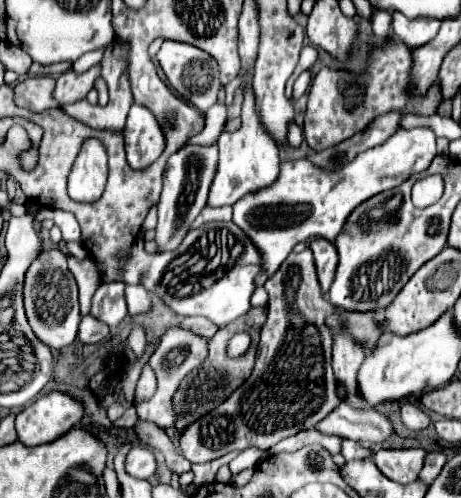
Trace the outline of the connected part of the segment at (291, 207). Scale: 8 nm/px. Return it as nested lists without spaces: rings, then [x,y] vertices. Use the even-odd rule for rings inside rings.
[[[400,128],[390,140],[386,140],[382,145],[376,146],[372,150],[358,154],[356,160],[342,166],[340,170],[332,170],[332,172],[320,170],[310,162],[284,162],[274,186],[270,186],[262,192],[256,192],[254,196],[244,196],[242,200],[238,200],[238,204],[234,204],[234,224],[244,230],[244,234],[252,240],[252,244],[256,246],[256,250],[262,256],[262,264],[260,264],[262,272],[254,278],[254,284],[262,286],[280,268],[280,264],[288,258],[288,254],[292,252],[292,248],[298,242],[306,242],[314,236],[334,242],[334,236],[338,236],[338,232],[342,230],[342,224],[346,222],[346,216],[350,216],[350,212],[362,200],[368,200],[370,196],[374,196],[382,190],[400,186],[412,174],[426,170],[434,156],[436,156],[436,136],[430,128],[412,128],[412,130]]]

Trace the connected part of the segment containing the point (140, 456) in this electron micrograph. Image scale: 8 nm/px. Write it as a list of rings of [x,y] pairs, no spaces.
[[[136,444],[126,456],[126,472],[134,478],[148,480],[156,470],[156,456],[154,450],[146,448],[144,444]]]

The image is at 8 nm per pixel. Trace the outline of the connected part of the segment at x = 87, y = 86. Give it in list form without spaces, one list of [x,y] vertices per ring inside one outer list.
[[[100,64],[92,66],[90,70],[76,74],[76,72],[64,72],[60,74],[60,78],[56,80],[56,90],[54,90],[54,98],[64,106],[64,104],[72,104],[82,100],[92,88],[96,78],[100,76]]]

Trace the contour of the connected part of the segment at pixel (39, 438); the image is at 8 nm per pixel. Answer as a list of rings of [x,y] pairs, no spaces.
[[[50,392],[16,414],[18,442],[38,446],[52,442],[80,424],[84,406],[62,392]]]

